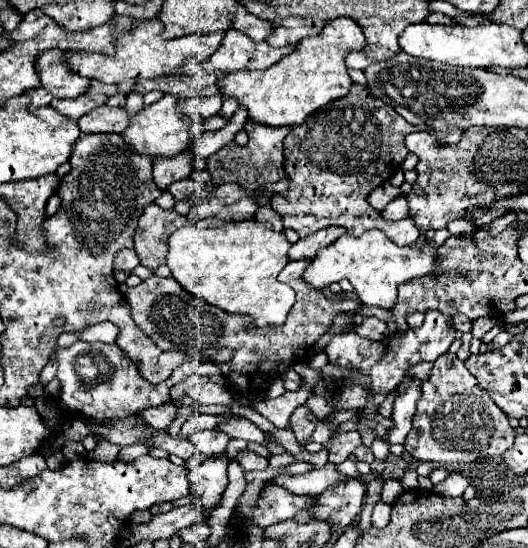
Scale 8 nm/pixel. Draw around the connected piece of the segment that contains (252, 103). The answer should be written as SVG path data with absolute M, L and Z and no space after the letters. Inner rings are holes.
M339 17L331 23L325 23L323 35L317 39L303 39L297 43L295 51L285 55L279 63L271 65L263 71L233 71L227 73L219 87L225 95L237 97L239 105L245 105L249 117L263 125L301 125L307 115L317 111L319 107L341 99L351 91L353 79L347 73L345 57L351 51L365 49L365 35L353 19Z

